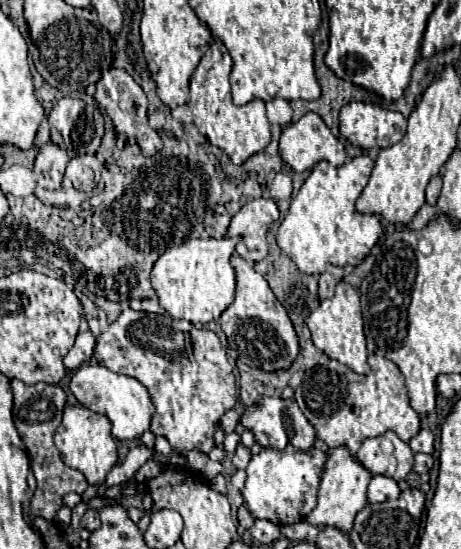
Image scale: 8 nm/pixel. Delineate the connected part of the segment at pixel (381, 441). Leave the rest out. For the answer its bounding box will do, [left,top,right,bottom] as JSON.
[356,431,412,481]

